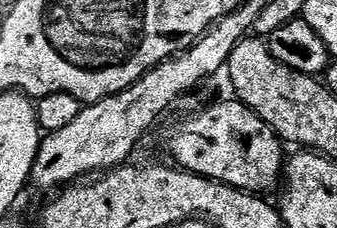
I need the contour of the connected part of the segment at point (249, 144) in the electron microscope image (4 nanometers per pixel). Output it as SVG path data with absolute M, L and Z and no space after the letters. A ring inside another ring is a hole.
M235 99L216 101L174 122L164 145L179 168L257 195L268 195L276 184L279 186L286 169L285 146L280 138L250 107Z

